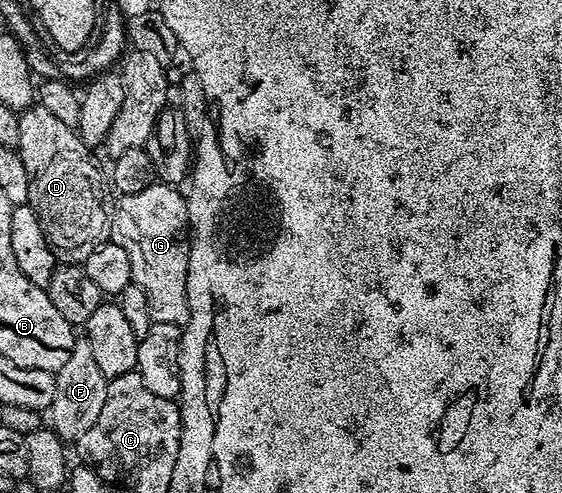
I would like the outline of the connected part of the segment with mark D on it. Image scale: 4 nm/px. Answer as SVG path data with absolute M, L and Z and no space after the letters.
M33 103L20 113L18 131L22 134L20 140L20 154L22 163L30 175L30 195L27 205L32 208L34 215L38 215L38 223L42 223L42 231L52 245L57 262L65 265L79 265L96 250L96 246L105 240L110 229L110 201L104 198L106 177L100 174L96 161L92 158L93 150L84 144L76 129L66 127L46 111L39 103Z

